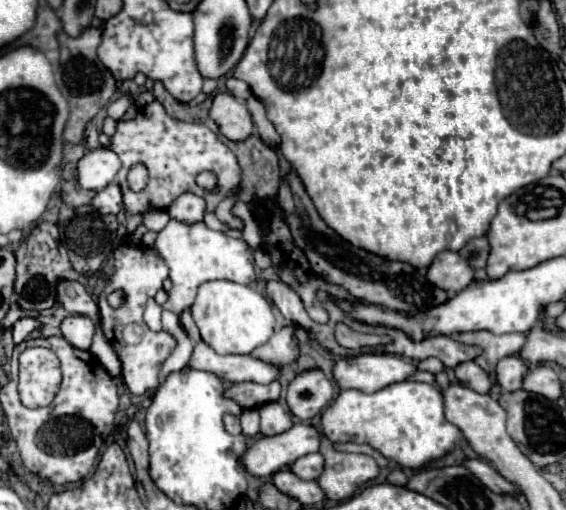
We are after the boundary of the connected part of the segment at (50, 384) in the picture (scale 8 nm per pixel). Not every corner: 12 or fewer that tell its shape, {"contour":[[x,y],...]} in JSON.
{"contour":[[48,348],[20,354],[20,400],[48,406],[62,382]]}

